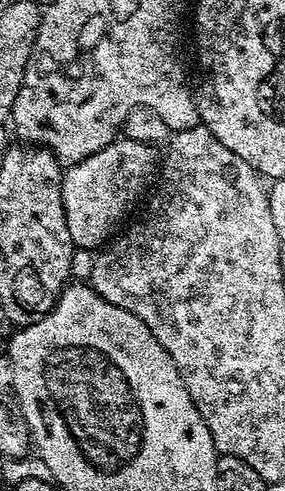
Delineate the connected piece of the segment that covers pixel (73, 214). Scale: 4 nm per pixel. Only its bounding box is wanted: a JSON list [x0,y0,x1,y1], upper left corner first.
[63,137,157,250]

